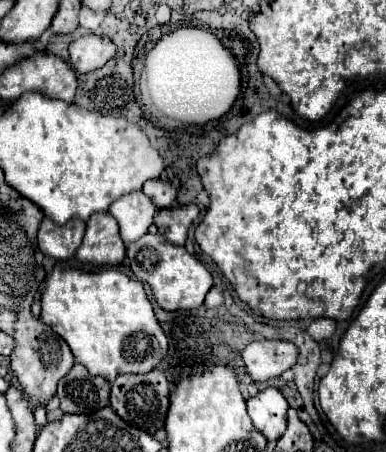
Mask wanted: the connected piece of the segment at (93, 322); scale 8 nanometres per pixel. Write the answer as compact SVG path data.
M59 263L45 279L45 289L41 295L41 321L47 323L55 333L59 333L73 351L77 363L85 365L91 375L105 377L109 383L119 375L149 373L153 371L167 353L167 337L153 313L153 305L139 281L129 279L117 269L103 269L97 273L85 273L79 269L61 267Z

